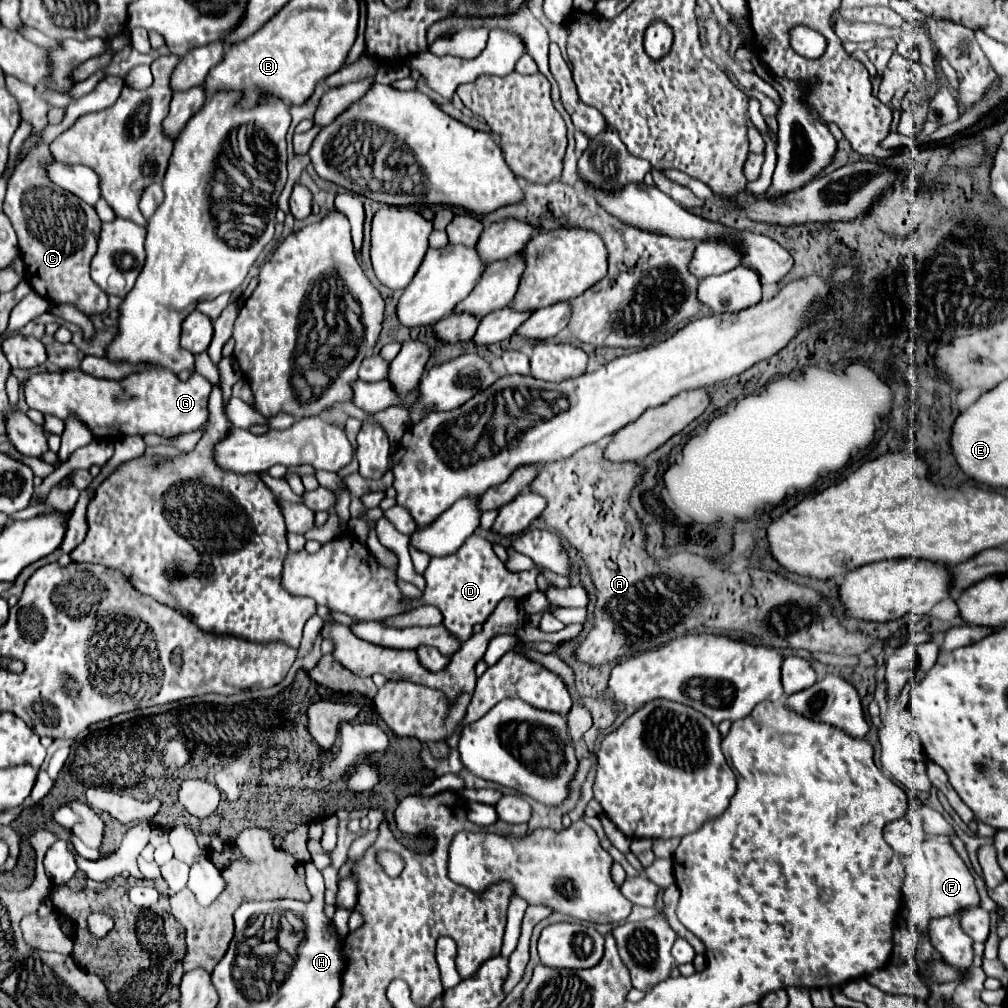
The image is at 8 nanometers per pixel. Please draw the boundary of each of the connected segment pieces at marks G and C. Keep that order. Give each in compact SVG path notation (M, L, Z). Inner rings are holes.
M151 368L127 376L123 380L95 378L81 370L65 372L39 372L25 380L25 400L29 408L41 414L53 414L67 420L71 414L83 422L91 434L99 440L115 440L121 436L179 436L197 430L205 424L209 410L207 400L211 384L201 374L191 374L187 382L181 382L177 374L165 368Z
M39 144L29 152L9 180L3 212L17 232L27 284L47 302L73 304L85 316L95 316L107 310L107 294L97 288L89 276L89 264L97 252L101 220L93 206L71 192L55 188L55 184L47 180L43 164L49 160L51 152L47 144Z

